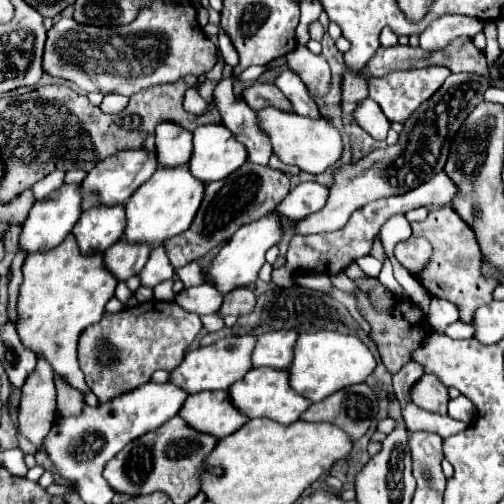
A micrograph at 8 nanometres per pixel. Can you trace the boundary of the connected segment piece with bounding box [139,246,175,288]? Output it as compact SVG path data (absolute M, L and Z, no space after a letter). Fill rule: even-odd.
M157 246L157 248L151 250L151 256L149 256L145 268L141 270L139 278L141 278L141 284L143 284L143 286L153 288L153 286L157 286L161 280L171 278L173 272L175 272L175 270L173 270L173 266L171 266L171 262L169 262L169 258L167 258L165 246Z

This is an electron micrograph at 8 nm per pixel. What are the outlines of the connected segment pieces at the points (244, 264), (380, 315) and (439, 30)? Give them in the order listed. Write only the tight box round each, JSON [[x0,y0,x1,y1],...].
[[203,212,281,294],[357,278,431,374],[419,16,483,51]]

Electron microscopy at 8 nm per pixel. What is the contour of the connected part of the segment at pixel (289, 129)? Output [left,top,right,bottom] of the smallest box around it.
[255,108,343,174]

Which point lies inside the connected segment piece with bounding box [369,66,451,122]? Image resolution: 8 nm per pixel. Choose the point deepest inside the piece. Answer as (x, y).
(399, 93)

